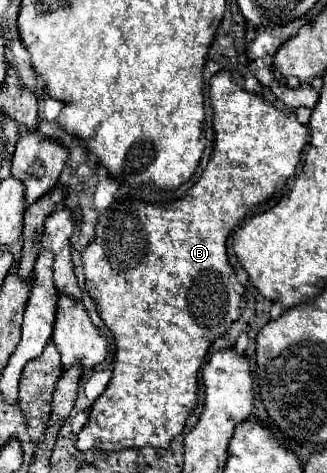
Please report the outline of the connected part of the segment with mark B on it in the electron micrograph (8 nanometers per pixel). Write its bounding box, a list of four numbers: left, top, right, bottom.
[76,70,308,452]

